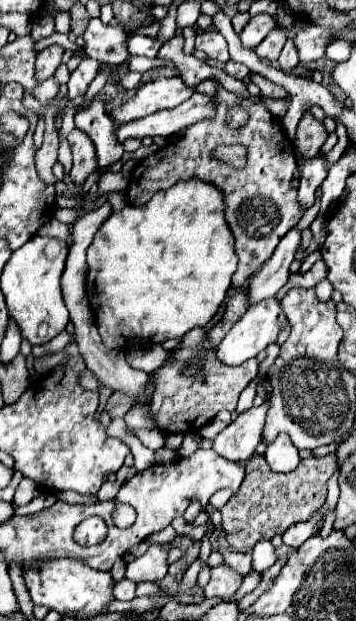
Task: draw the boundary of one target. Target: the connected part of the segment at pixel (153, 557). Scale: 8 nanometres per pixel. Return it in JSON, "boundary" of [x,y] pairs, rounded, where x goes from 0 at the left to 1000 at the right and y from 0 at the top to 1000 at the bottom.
{"boundary":[[[452,876],[419,879],[419,886],[357,908],[351,931],[396,937],[396,934],[452,934],[469,924],[469,892]]]}

